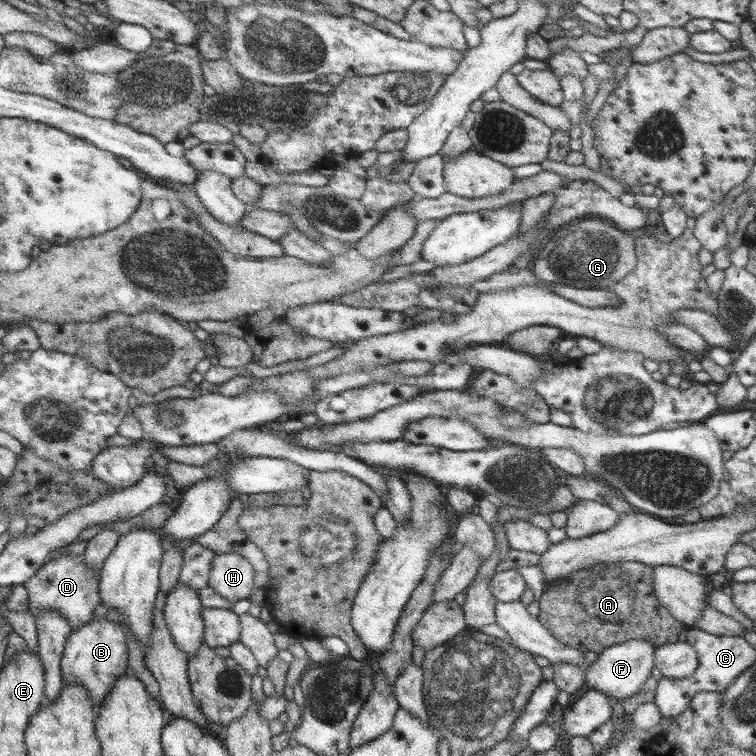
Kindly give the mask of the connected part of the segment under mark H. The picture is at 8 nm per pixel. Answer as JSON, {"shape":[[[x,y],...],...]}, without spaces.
{"shape":[[[230,552],[216,554],[207,585],[222,598],[236,603],[252,594],[254,569],[252,563],[241,554]]]}

